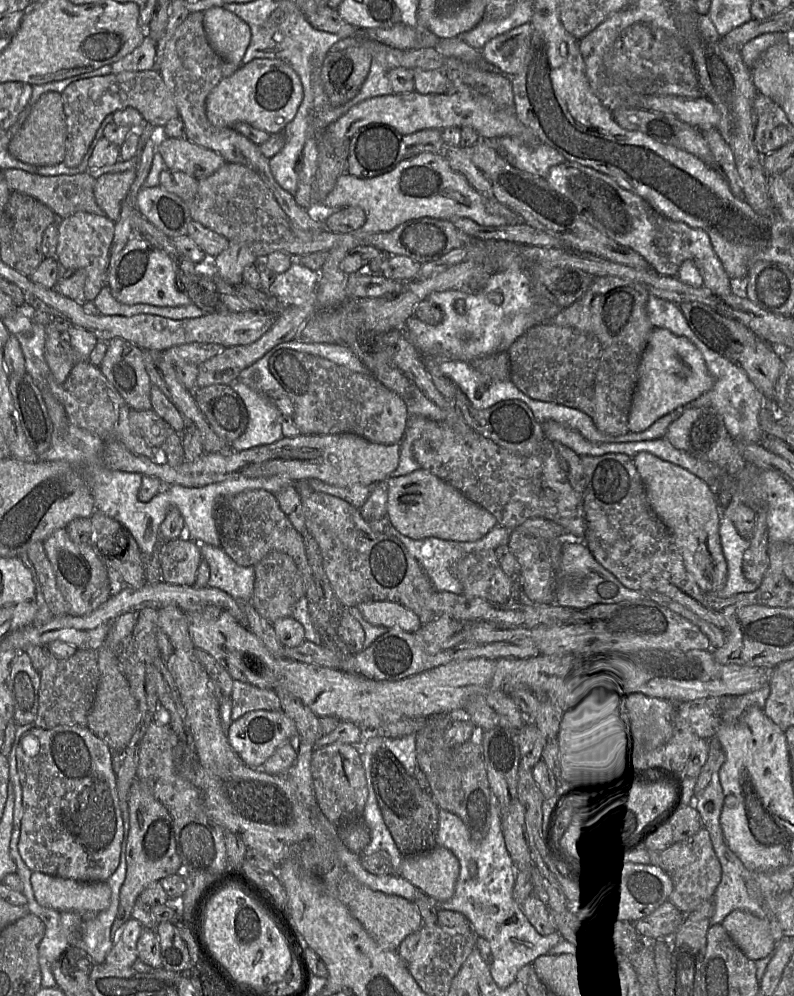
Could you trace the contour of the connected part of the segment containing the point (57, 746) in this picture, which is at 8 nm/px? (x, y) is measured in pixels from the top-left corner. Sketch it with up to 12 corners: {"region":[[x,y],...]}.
{"region":[[87,726],[17,748],[19,854],[107,881],[123,819],[113,752]]}

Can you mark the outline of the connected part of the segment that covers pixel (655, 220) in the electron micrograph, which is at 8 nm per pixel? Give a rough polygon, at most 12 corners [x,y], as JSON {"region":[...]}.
{"region":[[566,160],[544,179],[656,272],[700,269],[732,294],[704,230],[660,214],[612,177]]}

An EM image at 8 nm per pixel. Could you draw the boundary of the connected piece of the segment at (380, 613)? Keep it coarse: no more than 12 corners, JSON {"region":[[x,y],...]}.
{"region":[[389,601],[357,606],[374,626],[416,633],[410,609]]}

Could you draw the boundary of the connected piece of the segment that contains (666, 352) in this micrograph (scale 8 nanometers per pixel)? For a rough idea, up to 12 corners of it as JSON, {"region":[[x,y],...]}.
{"region":[[654,327],[639,367],[629,430],[712,389],[686,337]]}

